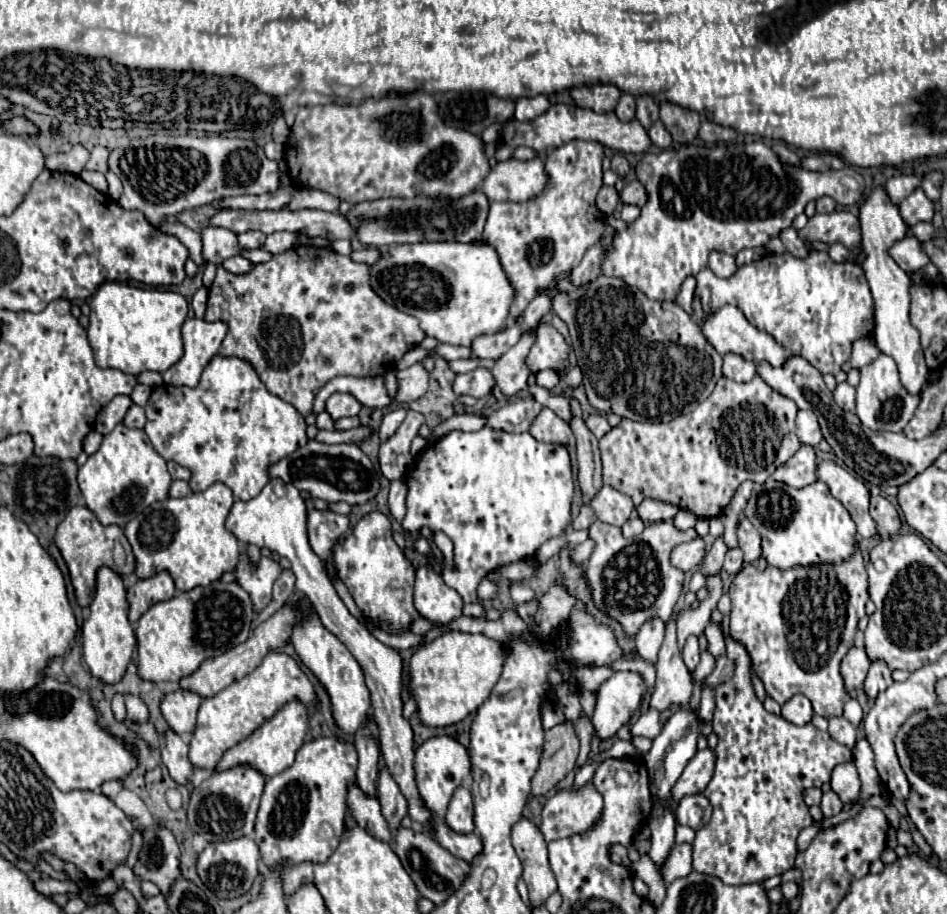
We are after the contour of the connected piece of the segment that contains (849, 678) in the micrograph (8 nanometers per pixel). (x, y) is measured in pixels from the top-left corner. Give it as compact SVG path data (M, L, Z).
M851 647L847 651L847 655L841 661L841 675L843 675L847 691L855 691L855 689L863 687L869 665L871 665L871 661L865 653L865 647Z

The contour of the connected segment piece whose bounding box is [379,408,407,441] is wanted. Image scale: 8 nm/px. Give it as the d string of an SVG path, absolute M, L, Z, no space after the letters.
M399 408L385 415L379 427L379 439L385 441L385 437L389 437L389 433L393 433L393 429L397 429L397 425L401 425L407 415L405 408Z

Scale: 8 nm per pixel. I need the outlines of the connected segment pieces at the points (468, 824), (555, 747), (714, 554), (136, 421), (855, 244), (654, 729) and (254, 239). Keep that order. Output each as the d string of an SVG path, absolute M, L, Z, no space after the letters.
M459 787L453 793L453 799L449 803L445 823L455 833L471 833L473 831L473 799L471 791L465 787Z
M571 723L557 725L545 731L545 747L539 769L531 779L531 797L541 797L551 791L573 767L579 755L579 739Z
M717 537L711 551L705 555L705 561L701 565L701 573L703 575L711 575L711 573L719 573L723 567L723 559L727 553L727 545L723 541L723 537Z
M133 403L129 407L129 411L125 413L123 423L129 425L129 427L135 427L135 429L143 429L143 425L145 425L145 411L143 411L143 407L139 407L139 405Z
M836 209L833 213L813 215L807 225L799 231L803 241L823 241L823 243L843 243L849 251L857 255L861 250L861 231L858 217L847 210Z
M649 709L647 713L643 713L633 725L631 725L631 733L633 735L643 735L649 739L655 739L661 733L661 725L659 725L659 711L657 709Z
M245 231L245 233L239 233L237 237L239 237L239 245L243 249L257 249L265 241L265 235L261 231Z

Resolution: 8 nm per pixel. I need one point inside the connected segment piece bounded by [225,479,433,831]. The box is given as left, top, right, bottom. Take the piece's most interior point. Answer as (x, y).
(277, 520)

